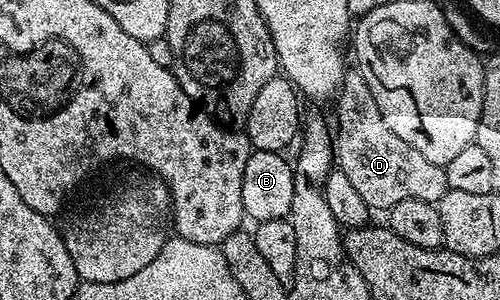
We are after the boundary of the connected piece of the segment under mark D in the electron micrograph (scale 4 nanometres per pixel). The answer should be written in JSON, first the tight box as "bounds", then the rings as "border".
{"bounds":[332,70,448,209],"border":[[[347,70],[346,76],[342,79],[342,86],[338,89],[337,103],[338,127],[336,123],[336,134],[332,139],[336,167],[337,170],[344,173],[344,177],[348,177],[348,181],[352,181],[356,193],[360,193],[360,197],[364,197],[366,204],[372,209],[378,209],[378,207],[388,209],[400,201],[415,199],[437,205],[440,197],[444,197],[444,193],[448,190],[446,168],[428,161],[428,157],[423,157],[417,149],[412,149],[412,145],[408,145],[408,141],[396,137],[396,133],[392,133],[392,129],[388,129],[388,125],[384,122],[384,117],[376,105],[376,97],[372,97],[372,89],[368,89],[368,81],[364,81],[364,77],[359,75],[357,70]]]}

